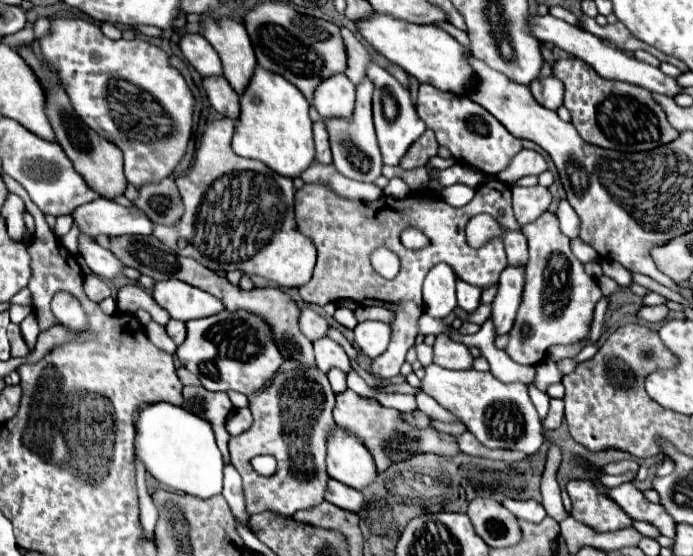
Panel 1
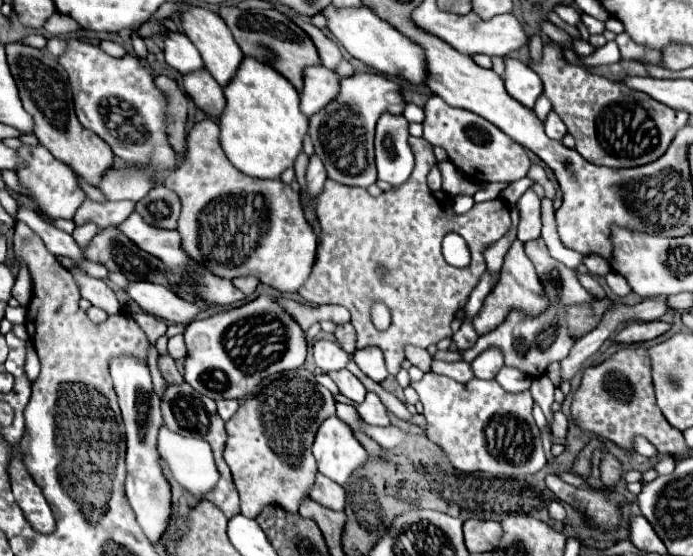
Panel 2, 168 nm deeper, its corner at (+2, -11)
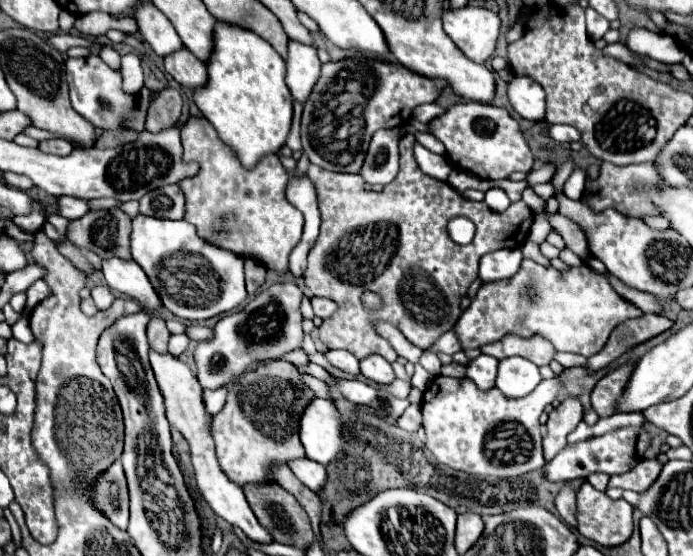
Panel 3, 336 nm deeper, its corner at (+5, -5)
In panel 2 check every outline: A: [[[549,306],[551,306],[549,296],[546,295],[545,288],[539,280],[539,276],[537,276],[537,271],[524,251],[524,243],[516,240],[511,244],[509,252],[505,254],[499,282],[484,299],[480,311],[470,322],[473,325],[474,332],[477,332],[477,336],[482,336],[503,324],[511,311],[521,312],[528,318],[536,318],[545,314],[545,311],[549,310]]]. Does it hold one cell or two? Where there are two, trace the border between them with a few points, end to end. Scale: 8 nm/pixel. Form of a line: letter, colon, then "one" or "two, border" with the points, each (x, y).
A: one

